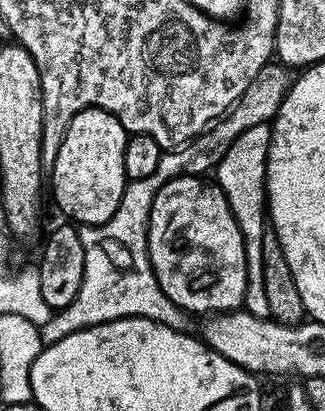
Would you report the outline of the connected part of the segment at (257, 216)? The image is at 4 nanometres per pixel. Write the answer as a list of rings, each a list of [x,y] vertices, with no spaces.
[[[271,124],[250,127],[250,131],[242,131],[234,143],[230,143],[230,151],[222,155],[222,163],[214,170],[215,184],[226,195],[226,199],[232,208],[232,214],[236,216],[238,227],[244,236],[244,250],[246,251],[246,263],[248,264],[248,286],[244,296],[243,308],[256,317],[268,317],[270,307],[266,303],[266,291],[262,288],[262,235],[266,228],[266,178],[268,176],[268,148],[272,142]]]

